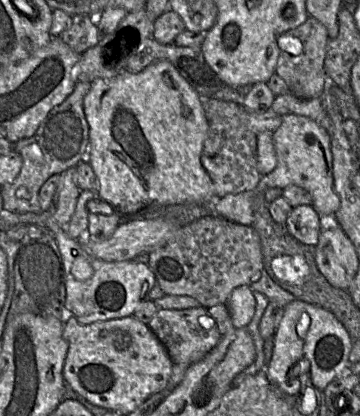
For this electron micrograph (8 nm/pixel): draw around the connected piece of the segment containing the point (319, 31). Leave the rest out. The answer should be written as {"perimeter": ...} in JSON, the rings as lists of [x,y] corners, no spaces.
{"perimeter":[[[316,18],[283,33],[278,39],[280,54],[276,73],[286,82],[289,90],[300,98],[315,98],[323,94],[326,73],[325,57],[329,41],[326,27]]]}

